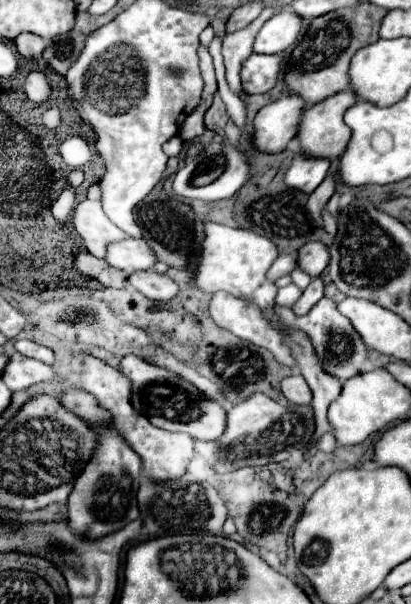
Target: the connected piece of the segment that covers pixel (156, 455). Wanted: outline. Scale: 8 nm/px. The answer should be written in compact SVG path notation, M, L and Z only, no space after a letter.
M87 355L85 357L85 369L81 371L77 387L93 393L99 401L99 405L113 415L113 427L129 441L133 451L139 453L143 461L143 471L145 477L155 479L155 481L167 481L167 479L177 479L185 473L187 465L193 459L193 439L187 433L169 433L165 429L157 429L149 423L149 419L137 411L133 411L131 405L131 389L129 389L129 379L125 379L117 369L105 365L103 361Z

